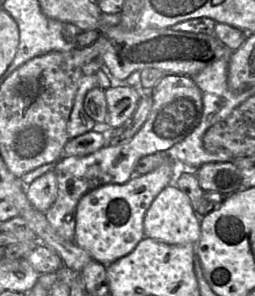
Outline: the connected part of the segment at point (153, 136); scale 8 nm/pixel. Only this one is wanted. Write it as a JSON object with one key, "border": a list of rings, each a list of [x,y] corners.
{"border":[[[165,75],[150,91],[150,95],[153,101],[150,114],[128,142],[105,145],[86,156],[63,156],[54,164],[57,195],[45,215],[51,226],[66,240],[75,241],[75,214],[82,196],[105,184],[127,182],[134,177],[136,164],[142,157],[168,151],[199,124],[203,113],[202,92],[191,77]]]}

